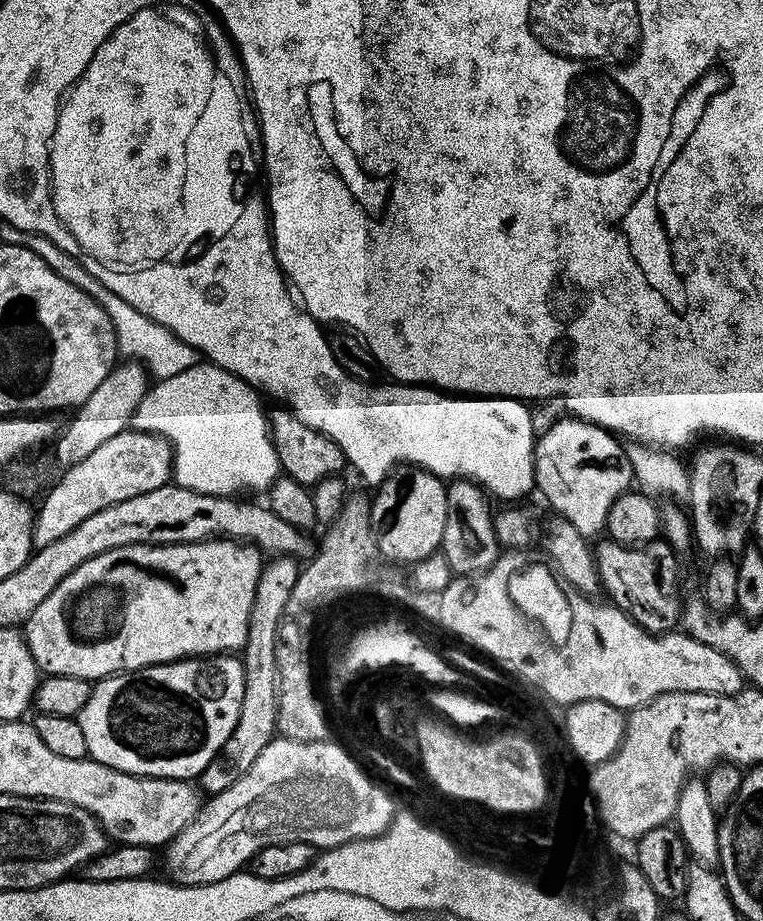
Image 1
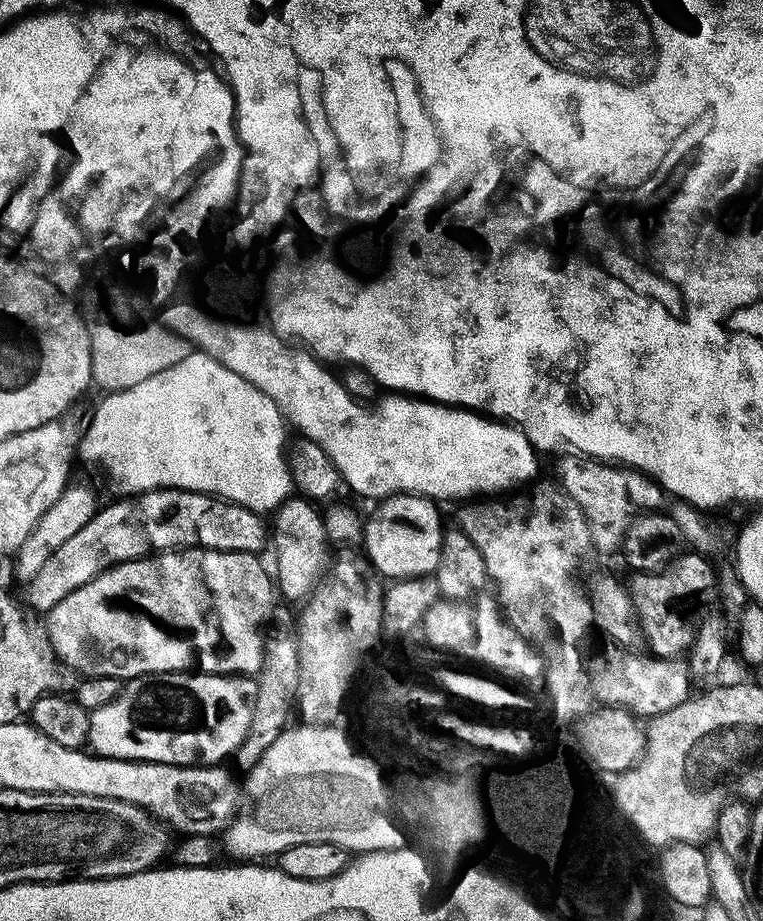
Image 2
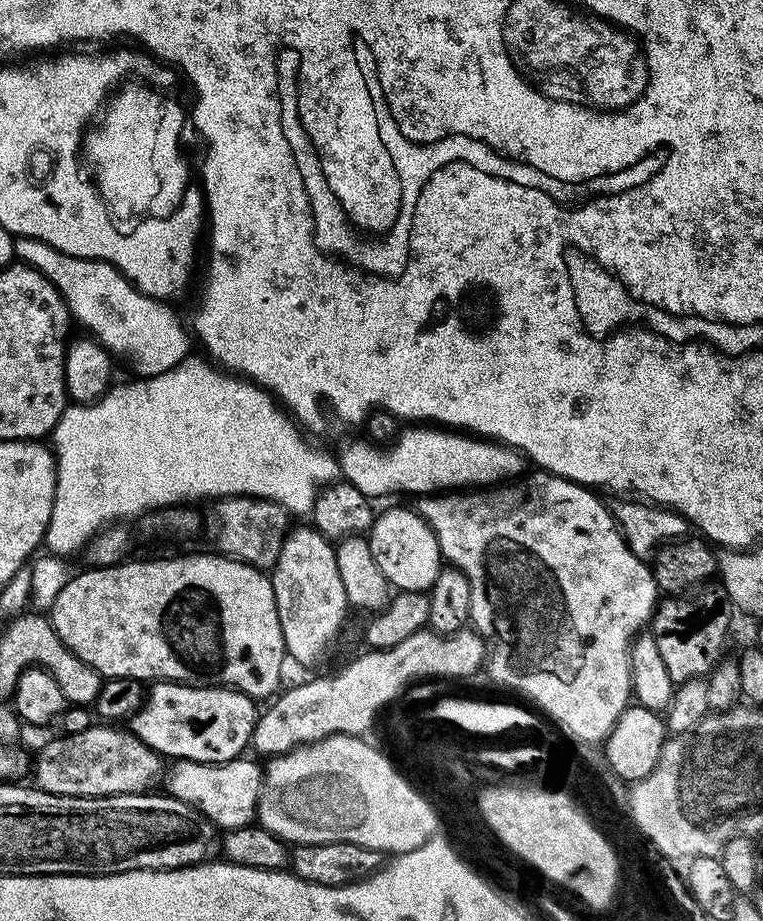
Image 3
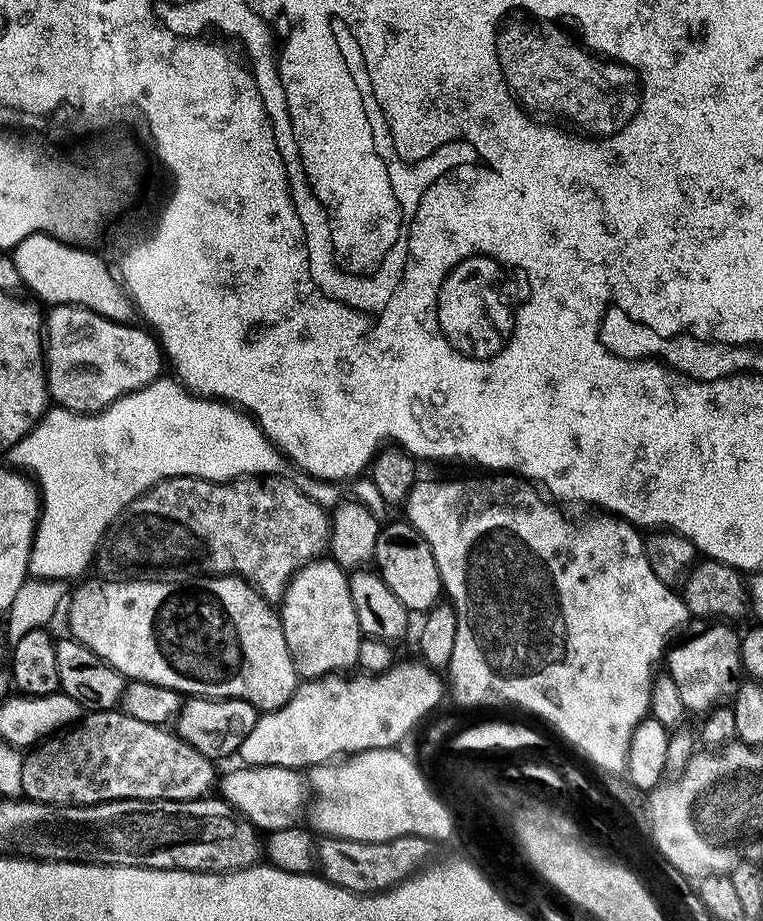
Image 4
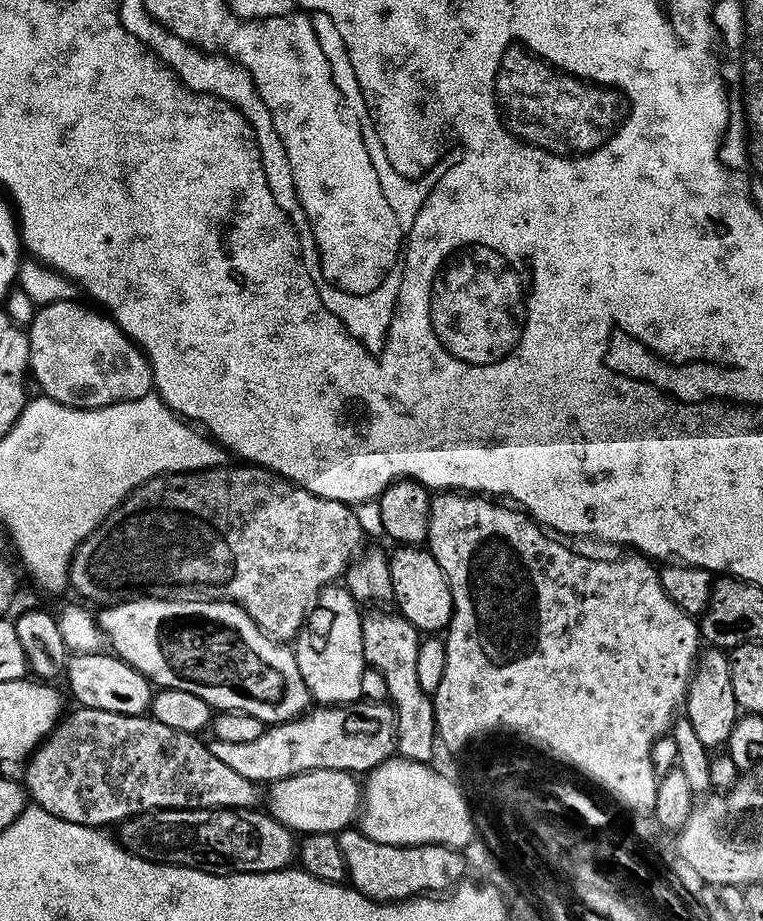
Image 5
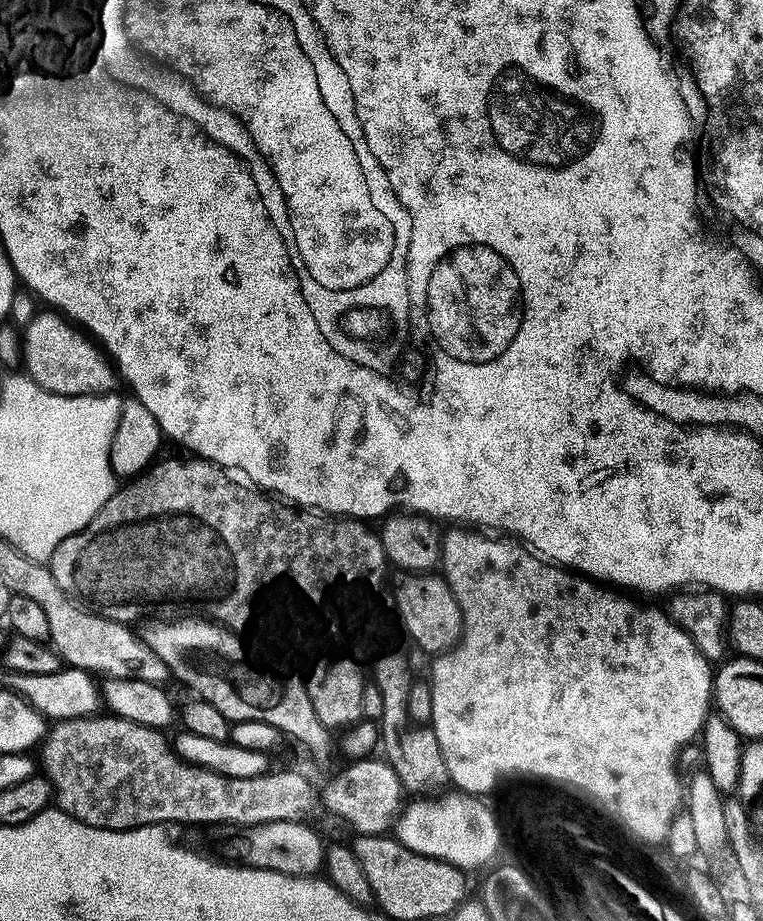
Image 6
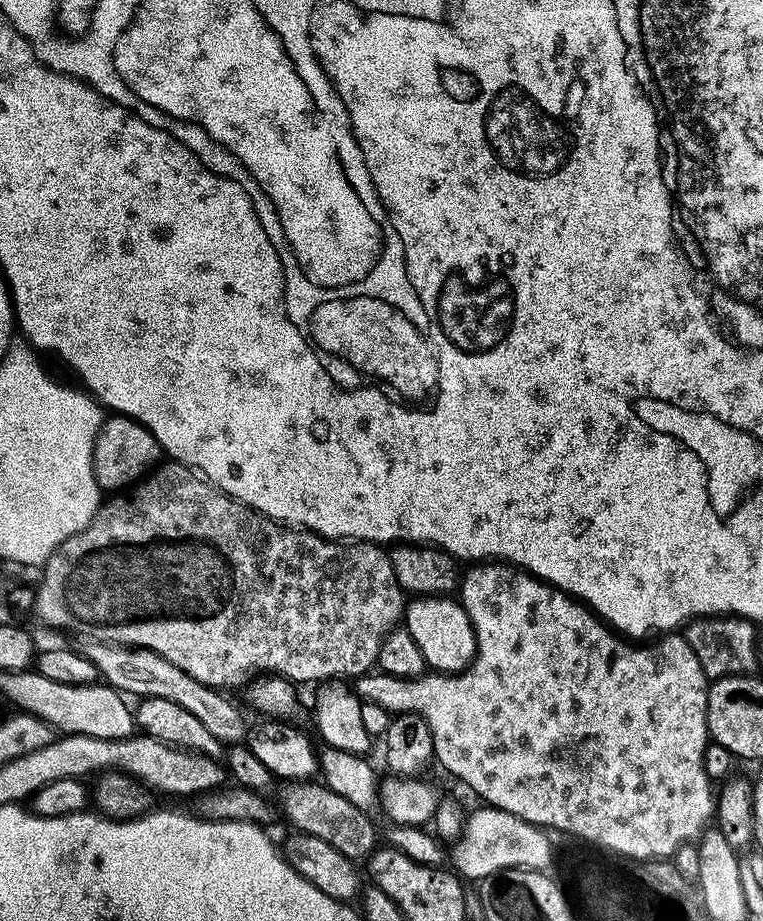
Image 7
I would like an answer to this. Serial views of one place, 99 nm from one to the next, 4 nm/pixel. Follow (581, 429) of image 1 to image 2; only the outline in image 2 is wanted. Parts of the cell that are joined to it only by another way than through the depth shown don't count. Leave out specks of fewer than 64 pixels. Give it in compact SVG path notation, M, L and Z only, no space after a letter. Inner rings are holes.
M568 454L564 458L560 464L559 487L574 498L574 502L578 502L592 531L592 543L597 553L619 553L632 521L645 512L660 512L664 508L664 489L652 477L645 476L635 468L617 466L579 454Z

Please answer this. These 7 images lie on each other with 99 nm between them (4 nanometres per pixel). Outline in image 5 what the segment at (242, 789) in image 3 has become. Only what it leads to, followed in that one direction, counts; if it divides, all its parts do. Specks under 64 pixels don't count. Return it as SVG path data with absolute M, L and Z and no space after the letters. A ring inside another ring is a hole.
M319 768L300 772L285 780L271 781L266 791L268 815L282 822L282 826L286 826L294 834L342 832L357 819L362 807L361 781L353 773L333 768Z

